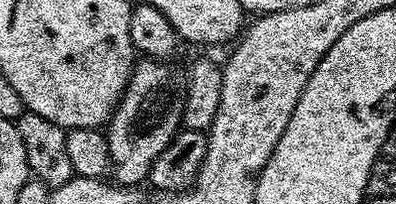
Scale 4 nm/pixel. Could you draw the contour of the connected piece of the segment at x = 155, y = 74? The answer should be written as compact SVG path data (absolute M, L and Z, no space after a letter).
M149 57L135 62L134 71L130 74L130 80L122 100L114 110L114 115L104 128L104 134L108 141L108 153L110 154L110 165L112 168L113 182L115 184L133 188L134 183L147 182L152 165L160 153L173 141L182 127L182 96L184 94L184 79L181 74L170 68L171 64Z

